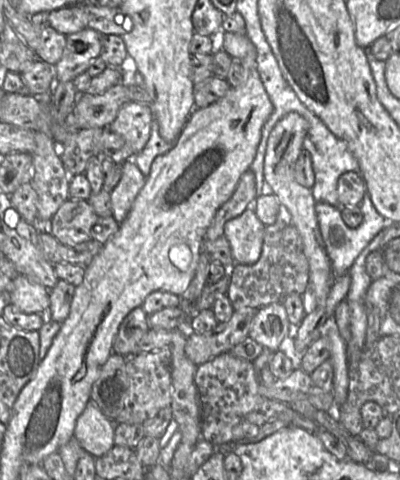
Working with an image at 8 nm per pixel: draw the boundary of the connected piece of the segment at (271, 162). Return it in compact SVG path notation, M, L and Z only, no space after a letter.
M296 112L287 113L275 124L267 142L264 158L264 179L279 203L289 211L291 224L296 227L302 238L304 254L309 265L309 289L314 297L315 305L324 306L335 278L320 232L315 212L316 201L312 191L300 185L294 177L295 162L303 149L303 141L308 129L308 122Z

